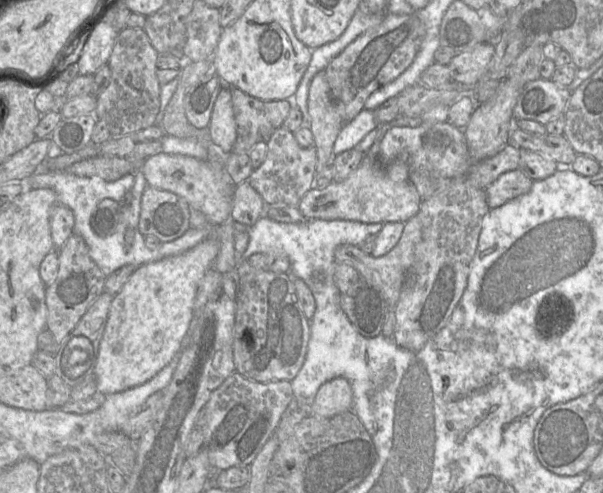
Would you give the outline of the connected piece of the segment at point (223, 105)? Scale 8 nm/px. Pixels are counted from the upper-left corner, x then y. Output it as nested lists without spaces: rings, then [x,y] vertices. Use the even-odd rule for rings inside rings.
[[[223,84],[216,99],[209,124],[209,133],[215,145],[223,151],[232,152],[238,138],[231,88]]]

